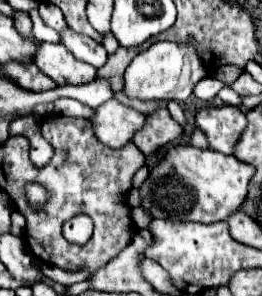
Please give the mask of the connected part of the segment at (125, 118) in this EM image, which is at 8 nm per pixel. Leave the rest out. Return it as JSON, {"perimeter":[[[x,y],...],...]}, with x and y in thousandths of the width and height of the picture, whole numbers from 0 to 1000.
{"perimeter":[[[420,331],[412,345],[397,345],[359,372],[359,392],[344,399],[344,412],[382,480],[397,480],[420,500],[466,500],[481,480],[504,473],[511,446],[534,439],[534,426],[550,419],[550,399],[557,399],[550,385]]]}

